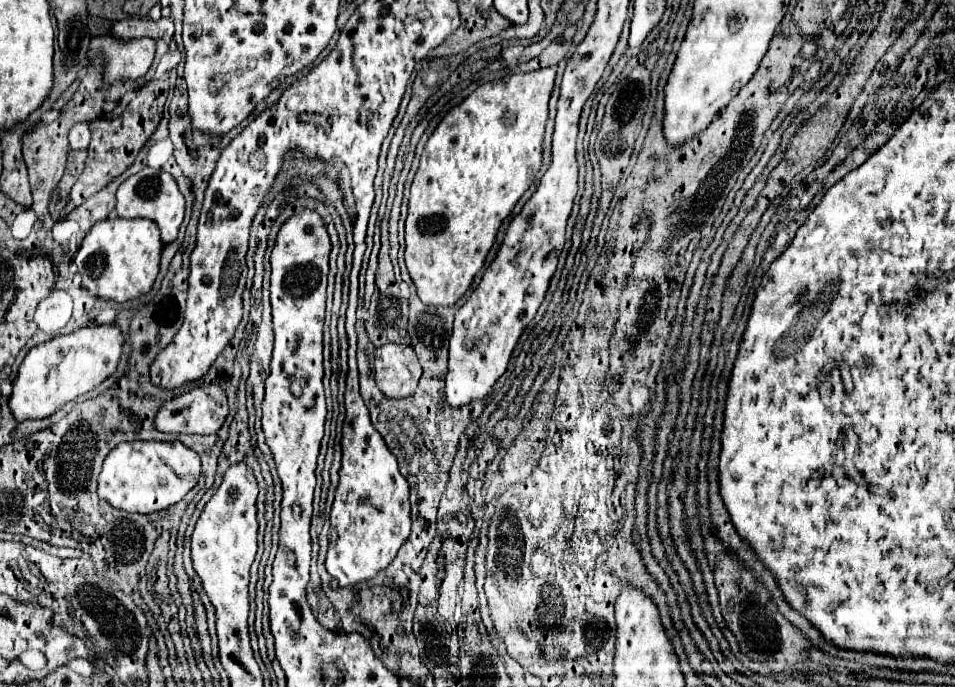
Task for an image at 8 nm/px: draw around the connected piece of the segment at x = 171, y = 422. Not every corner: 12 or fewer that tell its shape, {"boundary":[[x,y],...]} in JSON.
{"boundary":[[203,384],[161,406],[161,432],[217,432],[227,394]]}

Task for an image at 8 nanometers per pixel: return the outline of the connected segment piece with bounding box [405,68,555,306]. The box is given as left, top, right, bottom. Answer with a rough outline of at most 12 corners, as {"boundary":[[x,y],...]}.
{"boundary":[[555,68],[481,84],[429,136],[405,264],[467,292],[541,168]]}

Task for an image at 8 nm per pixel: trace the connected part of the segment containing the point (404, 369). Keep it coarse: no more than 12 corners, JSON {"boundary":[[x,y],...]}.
{"boundary":[[411,346],[375,350],[375,382],[389,398],[411,396],[421,364]]}

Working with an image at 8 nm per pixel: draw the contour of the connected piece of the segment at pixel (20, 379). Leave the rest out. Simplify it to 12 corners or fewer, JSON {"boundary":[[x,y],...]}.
{"boundary":[[115,324],[33,346],[9,408],[17,422],[55,414],[117,368]]}

